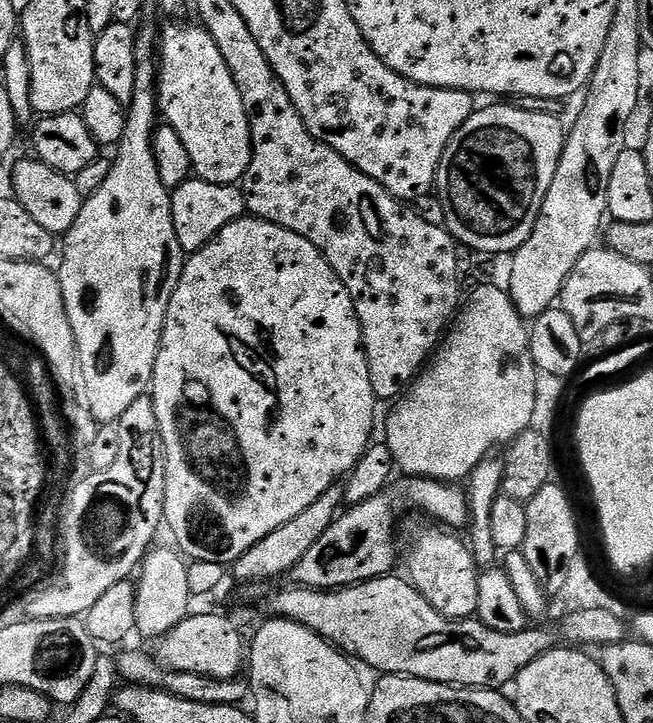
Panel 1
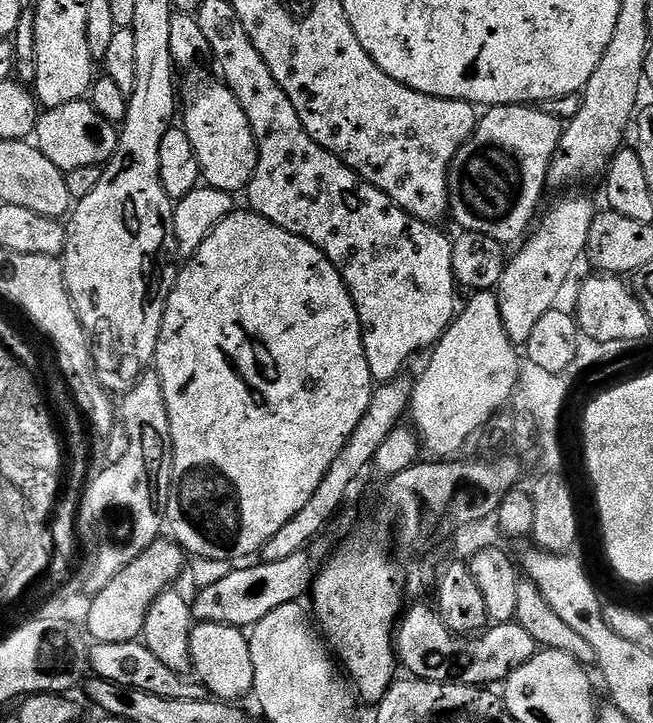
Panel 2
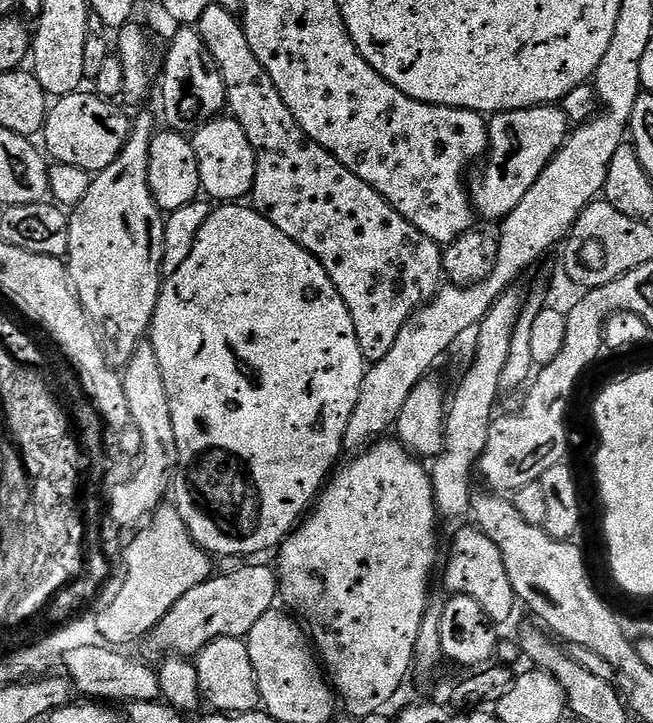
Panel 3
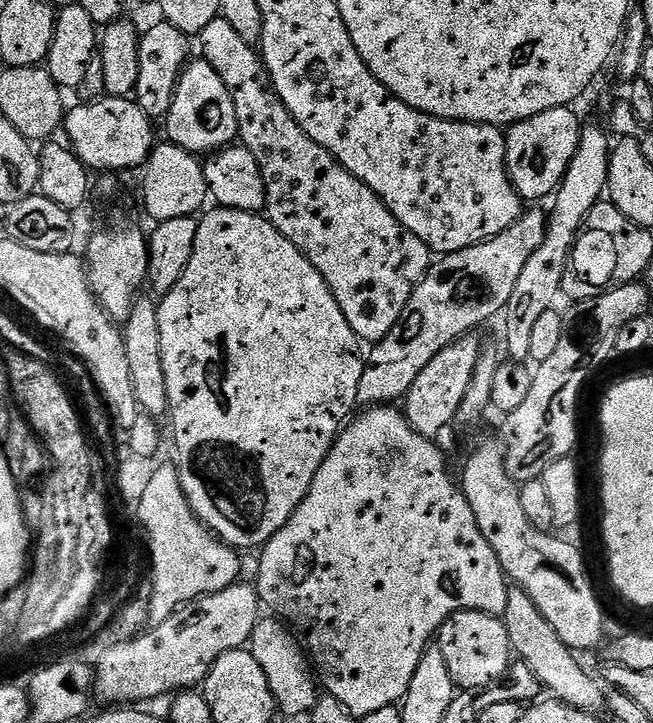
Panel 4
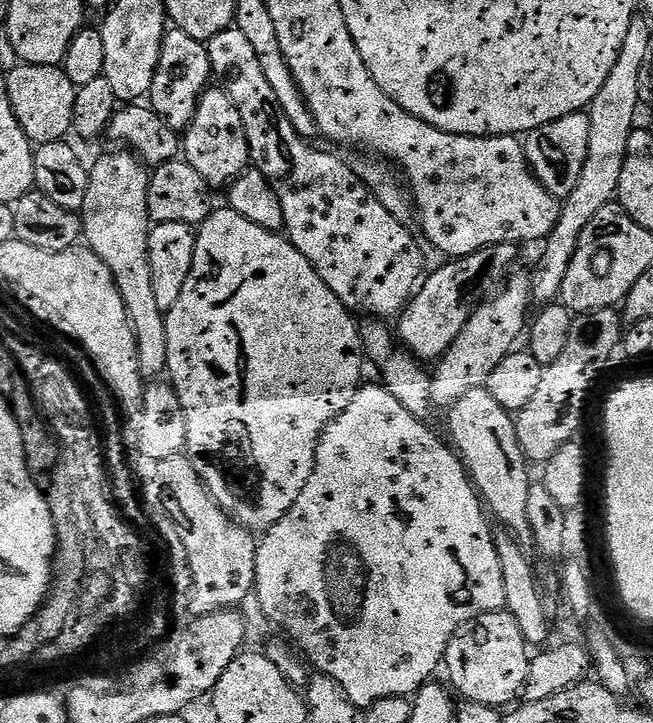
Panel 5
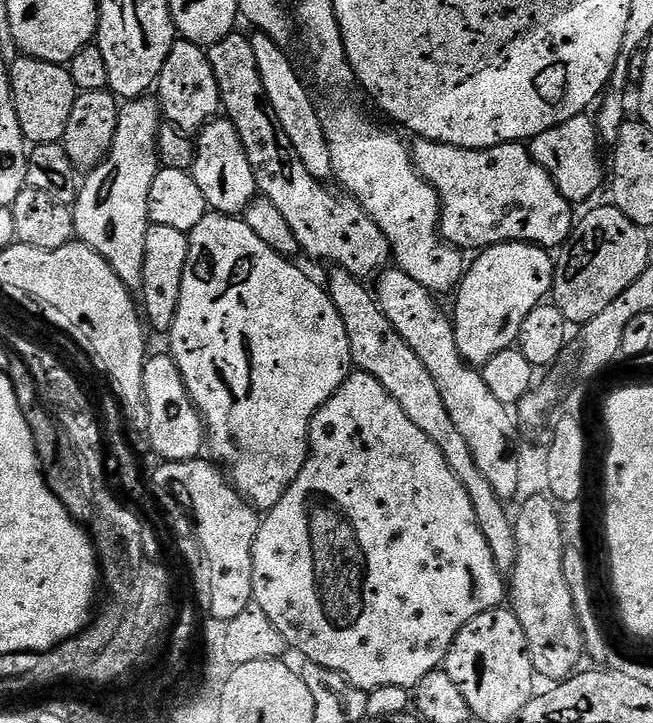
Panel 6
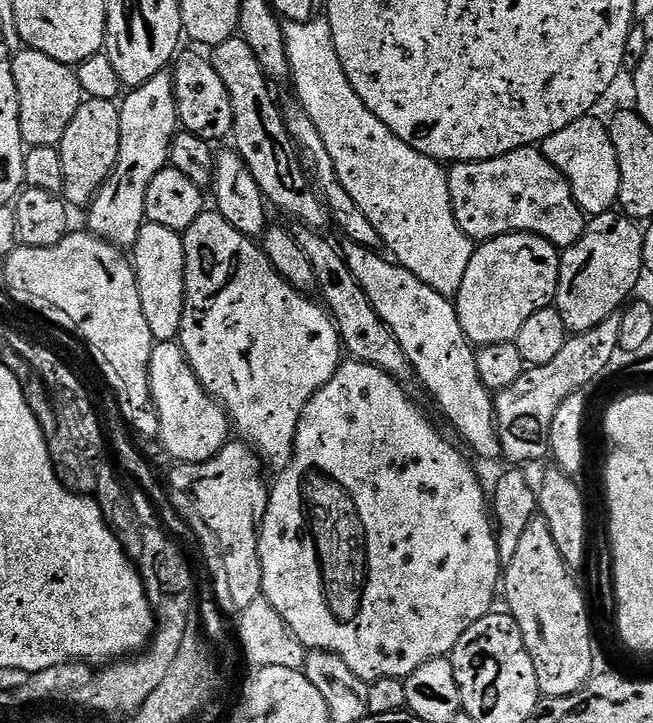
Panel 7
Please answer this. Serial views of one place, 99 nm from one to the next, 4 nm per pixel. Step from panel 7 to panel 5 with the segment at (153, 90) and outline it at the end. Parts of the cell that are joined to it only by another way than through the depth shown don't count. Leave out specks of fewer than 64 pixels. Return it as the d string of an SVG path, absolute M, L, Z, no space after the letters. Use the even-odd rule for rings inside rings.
M116 150L108 152L96 160L96 165L88 168L88 185L82 209L82 240L110 270L114 282L118 286L118 294L122 294L124 309L128 315L128 323L132 325L136 367L144 378L160 378L166 372L166 330L164 329L165 313L158 310L154 302L153 286L150 283L148 266L148 177L145 165L131 151Z

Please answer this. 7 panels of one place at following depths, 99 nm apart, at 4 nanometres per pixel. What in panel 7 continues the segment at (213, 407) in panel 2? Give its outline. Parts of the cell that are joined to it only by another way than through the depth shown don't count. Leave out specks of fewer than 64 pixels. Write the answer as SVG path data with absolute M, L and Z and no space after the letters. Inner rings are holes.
M215 210L201 212L187 232L183 233L183 238L186 250L186 302L184 303L178 343L184 349L186 358L204 391L209 392L212 399L227 412L229 421L234 425L235 435L241 441L251 445L265 465L273 464L273 469L276 470L284 468L292 461L292 447L302 410L308 405L312 395L318 390L322 390L322 386L326 386L326 382L330 382L330 378L340 369L342 345L336 321L332 319L327 308L321 306L315 299L311 300L311 295L302 294L294 286L287 284L278 274L278 270L274 270L263 247L253 237L244 236L238 230L234 230L234 226L230 226L230 222L226 222L226 218L222 218L219 212Z

